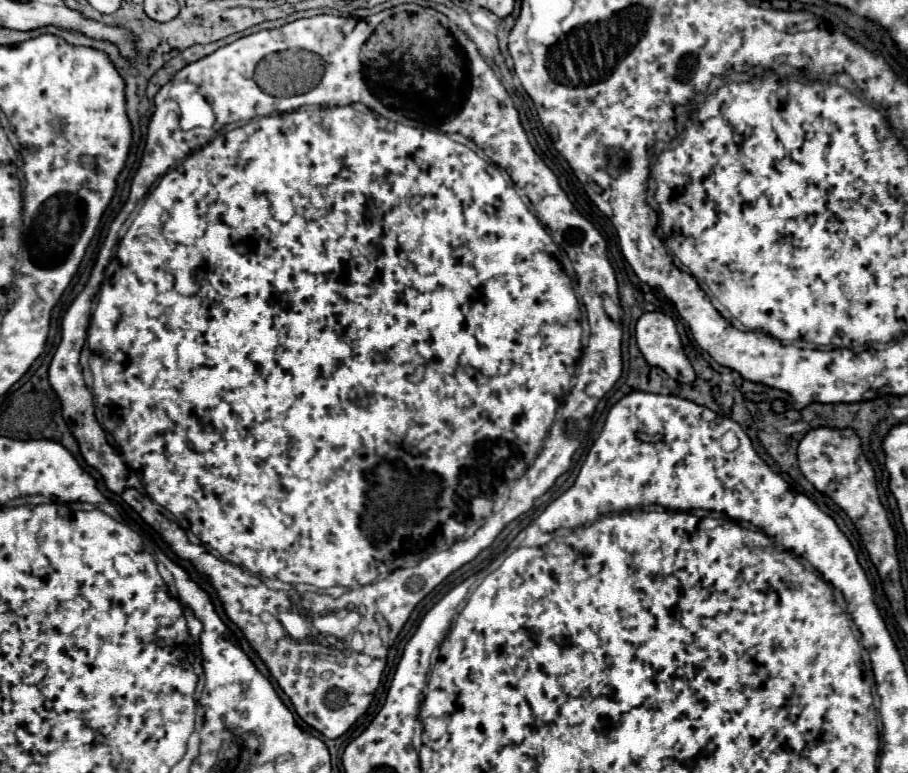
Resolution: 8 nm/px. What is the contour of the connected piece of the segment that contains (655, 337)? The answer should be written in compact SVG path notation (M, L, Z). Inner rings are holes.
M646 312L636 322L636 342L648 364L664 368L680 384L696 380L696 372L682 350L674 320L662 312Z

